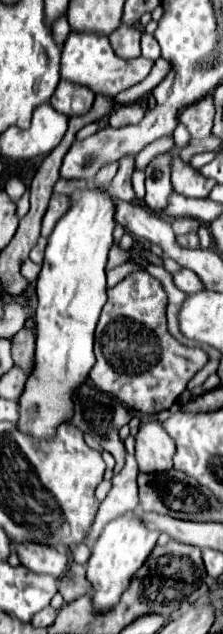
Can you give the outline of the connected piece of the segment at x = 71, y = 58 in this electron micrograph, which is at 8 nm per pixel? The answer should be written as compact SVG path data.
M72 30L62 46L62 64L60 64L62 74L60 76L66 80L72 80L72 82L78 82L82 86L92 86L92 90L96 94L116 96L118 92L142 82L150 74L152 66L154 66L154 62L143 56L132 60L118 58L110 46L108 36L104 36L104 34Z

